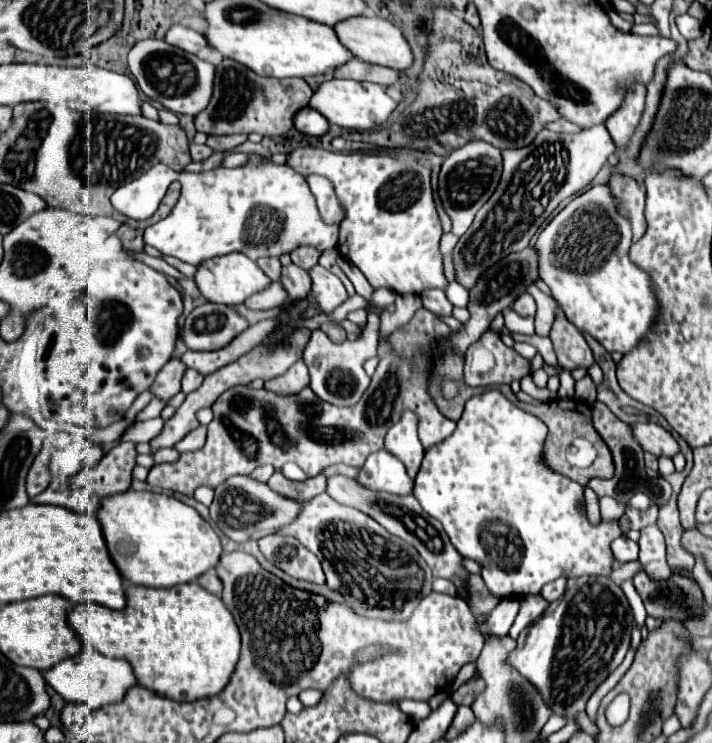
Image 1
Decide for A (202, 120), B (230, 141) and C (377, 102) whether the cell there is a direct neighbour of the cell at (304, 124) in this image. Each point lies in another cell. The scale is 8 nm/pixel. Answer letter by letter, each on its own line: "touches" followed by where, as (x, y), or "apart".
A: touches (299, 110)
B: apart
C: touches (320, 112)

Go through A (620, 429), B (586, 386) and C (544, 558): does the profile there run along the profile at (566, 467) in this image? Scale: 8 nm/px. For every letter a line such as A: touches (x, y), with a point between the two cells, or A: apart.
A: touches (608, 448)
B: touches (582, 400)
C: touches (544, 445)

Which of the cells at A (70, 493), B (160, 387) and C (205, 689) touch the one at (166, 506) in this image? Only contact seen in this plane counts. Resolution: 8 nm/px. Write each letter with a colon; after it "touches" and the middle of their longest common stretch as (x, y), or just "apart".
A: touches (108, 497)
B: apart
C: touches (159, 587)

